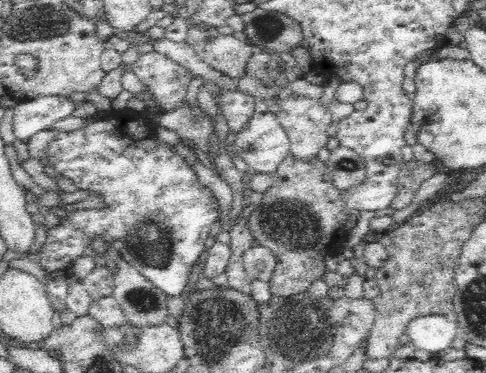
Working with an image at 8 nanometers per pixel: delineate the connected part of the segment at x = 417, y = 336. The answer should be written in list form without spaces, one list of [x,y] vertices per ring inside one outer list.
[[[451,316],[416,317],[407,327],[406,339],[418,350],[436,356],[440,351],[451,347],[452,340],[461,329]]]

